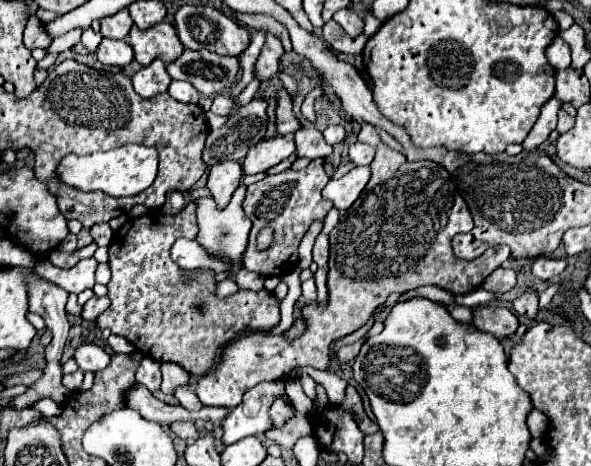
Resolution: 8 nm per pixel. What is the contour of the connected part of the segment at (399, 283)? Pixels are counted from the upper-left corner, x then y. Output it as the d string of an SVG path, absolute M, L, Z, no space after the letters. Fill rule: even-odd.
M363 122L361 130L357 134L359 142L371 144L375 148L375 160L371 162L371 180L365 186L363 194L357 198L355 206L343 210L339 214L339 224L333 228L329 234L331 242L331 256L329 256L329 276L327 276L327 286L329 286L329 304L307 304L303 308L303 320L307 322L307 332L297 338L297 340L285 340L283 334L247 334L243 338L237 338L229 346L223 348L223 358L211 370L211 374L205 374L197 382L197 398L201 400L203 406L225 406L225 408L235 408L241 402L241 396L257 386L263 380L279 380L283 378L291 368L295 366L313 366L319 370L325 370L331 360L331 344L333 340L339 340L361 326L367 324L367 320L373 316L375 308L383 304L393 292L405 292L411 288L435 284L453 296L457 294L467 294L477 290L483 280L497 270L507 258L509 250L507 246L495 246L485 250L483 256L477 260L459 260L453 254L451 240L457 234L463 234L465 230L473 228L473 218L471 212L461 198L461 194L455 188L455 182L451 174L429 160L421 162L407 162L407 158L401 152L391 150L387 144L377 134L377 128Z

